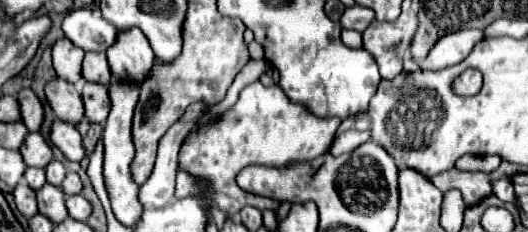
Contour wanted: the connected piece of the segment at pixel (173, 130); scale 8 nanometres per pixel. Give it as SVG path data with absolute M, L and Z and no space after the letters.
M196 103L188 107L184 117L166 131L158 145L158 157L154 163L154 171L146 183L140 185L138 199L142 207L156 207L162 209L174 201L174 179L178 171L178 151L182 139L188 131L204 117L204 105Z

